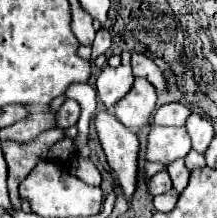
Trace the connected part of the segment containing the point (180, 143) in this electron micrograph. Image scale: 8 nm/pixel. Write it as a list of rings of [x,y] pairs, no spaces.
[[[153,125],[149,133],[149,147],[147,147],[149,161],[163,161],[165,165],[169,165],[175,159],[185,157],[189,149],[191,149],[191,141],[185,127]]]

